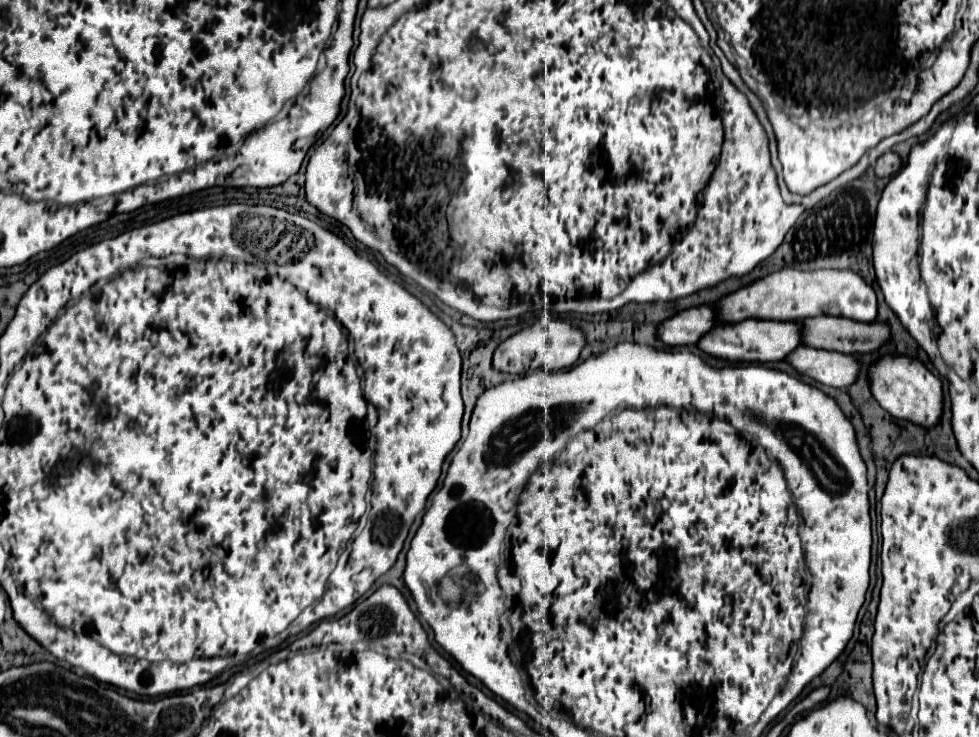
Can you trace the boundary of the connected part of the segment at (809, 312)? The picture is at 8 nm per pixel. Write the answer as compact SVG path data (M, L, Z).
M783 268L753 284L731 292L717 304L719 322L741 322L747 318L761 320L805 320L815 316L845 316L857 322L875 322L877 318L877 294L875 290L853 270L813 270L801 272Z

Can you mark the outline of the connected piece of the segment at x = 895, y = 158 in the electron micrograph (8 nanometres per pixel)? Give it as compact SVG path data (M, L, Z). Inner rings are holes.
M887 152L887 154L883 154L879 160L877 160L877 164L875 164L875 174L877 176L893 176L893 174L897 174L899 170L901 170L901 158L899 158L899 154L895 154L895 152Z

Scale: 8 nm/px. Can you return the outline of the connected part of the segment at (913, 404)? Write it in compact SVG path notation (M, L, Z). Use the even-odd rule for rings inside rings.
M885 356L871 370L871 392L893 418L913 422L925 430L939 424L943 416L943 382L933 376L917 358Z

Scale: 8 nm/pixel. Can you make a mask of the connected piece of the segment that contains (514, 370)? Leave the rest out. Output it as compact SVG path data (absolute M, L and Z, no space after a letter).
M541 318L533 326L513 334L511 338L499 344L493 356L493 368L509 374L525 374L537 368L555 372L573 366L579 360L583 348L585 348L585 334L577 326L559 318Z

